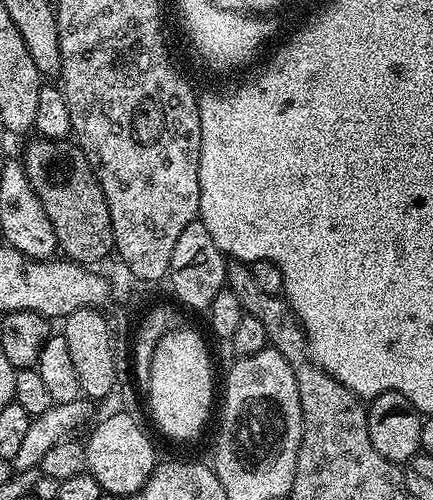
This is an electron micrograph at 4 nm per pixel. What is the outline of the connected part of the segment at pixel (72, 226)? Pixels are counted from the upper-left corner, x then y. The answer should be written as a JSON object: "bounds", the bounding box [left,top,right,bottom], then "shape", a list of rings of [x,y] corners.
{"bounds":[22,139,116,266],"shape":[[[35,139],[25,146],[22,163],[28,170],[30,186],[34,186],[34,194],[38,194],[38,198],[42,202],[42,210],[46,210],[46,218],[50,218],[50,222],[54,226],[59,251],[67,259],[75,260],[77,264],[96,266],[99,260],[106,259],[108,255],[111,257],[116,246],[106,194],[90,166],[90,162],[84,157],[84,152],[71,139]]]}

